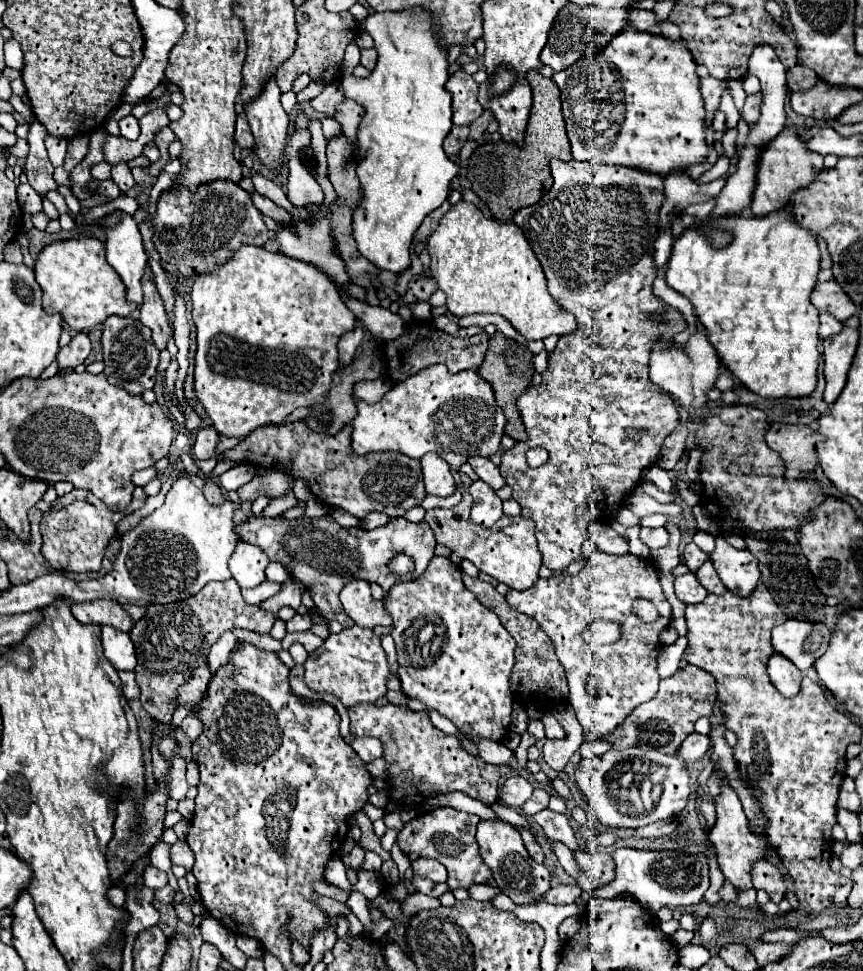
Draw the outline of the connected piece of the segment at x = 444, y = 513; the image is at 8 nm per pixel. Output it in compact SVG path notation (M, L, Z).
M466 489L460 491L462 491L462 501L458 505L450 509L426 511L426 521L432 527L436 541L452 549L452 553L456 553L460 559L472 561L482 573L492 575L500 583L506 583L510 589L520 589L520 591L530 589L538 581L538 571L542 567L542 555L536 547L536 537L534 537L534 523L524 517L504 515L490 529L472 527L468 517L472 497L468 495Z

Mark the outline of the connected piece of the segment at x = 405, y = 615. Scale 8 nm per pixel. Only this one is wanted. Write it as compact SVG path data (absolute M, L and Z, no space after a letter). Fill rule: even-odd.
M434 557L422 577L396 583L384 607L394 619L392 637L398 651L402 691L448 717L474 741L506 741L514 705L510 675L516 641L502 627L500 619L466 589L460 567L448 557ZM426 625L434 627L434 635L428 647L430 653L424 657L418 635Z

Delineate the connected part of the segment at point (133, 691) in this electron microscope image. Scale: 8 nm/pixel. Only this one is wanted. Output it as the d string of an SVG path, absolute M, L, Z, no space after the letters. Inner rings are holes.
M120 671L120 681L122 681L122 693L128 701L132 699L138 699L140 697L140 689L136 687L136 681L134 681L134 673L126 673L126 671Z

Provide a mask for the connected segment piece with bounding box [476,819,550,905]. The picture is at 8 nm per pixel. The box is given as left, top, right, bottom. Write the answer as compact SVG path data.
M482 819L478 823L476 841L480 845L484 861L488 861L488 867L494 873L496 885L516 905L536 903L536 897L540 897L542 893L546 893L550 889L550 871L544 865L530 859L524 843L522 843L522 837L514 825L500 821L500 819L496 819L496 821L484 821Z

